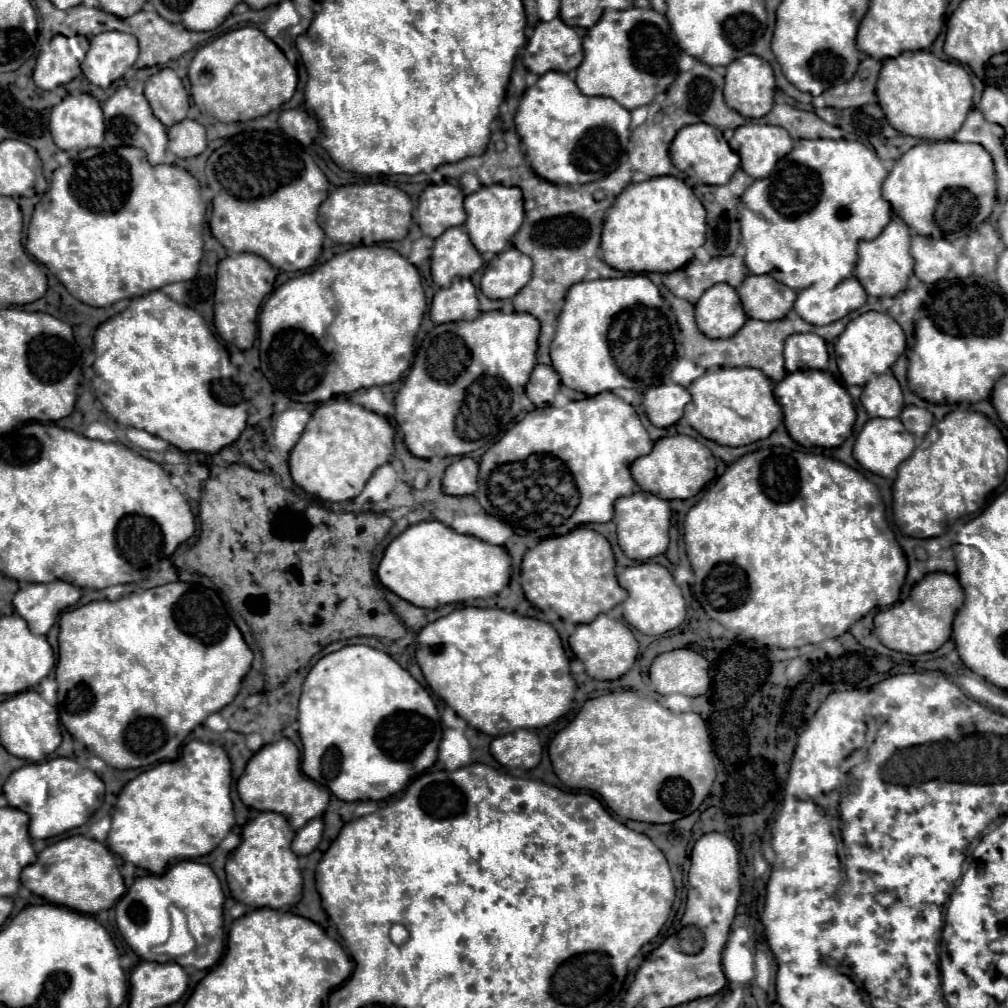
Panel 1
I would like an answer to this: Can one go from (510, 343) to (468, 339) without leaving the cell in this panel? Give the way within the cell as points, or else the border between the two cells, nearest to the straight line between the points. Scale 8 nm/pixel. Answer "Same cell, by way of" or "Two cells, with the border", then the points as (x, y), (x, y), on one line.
Same cell, by way of (504, 336)

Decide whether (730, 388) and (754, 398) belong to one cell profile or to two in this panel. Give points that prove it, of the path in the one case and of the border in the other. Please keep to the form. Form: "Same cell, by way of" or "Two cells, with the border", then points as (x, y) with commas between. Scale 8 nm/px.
Same cell, by way of (744, 387)

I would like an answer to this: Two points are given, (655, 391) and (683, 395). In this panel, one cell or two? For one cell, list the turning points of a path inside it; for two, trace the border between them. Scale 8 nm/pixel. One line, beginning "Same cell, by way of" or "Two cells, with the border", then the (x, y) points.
Same cell, by way of (679, 402)

